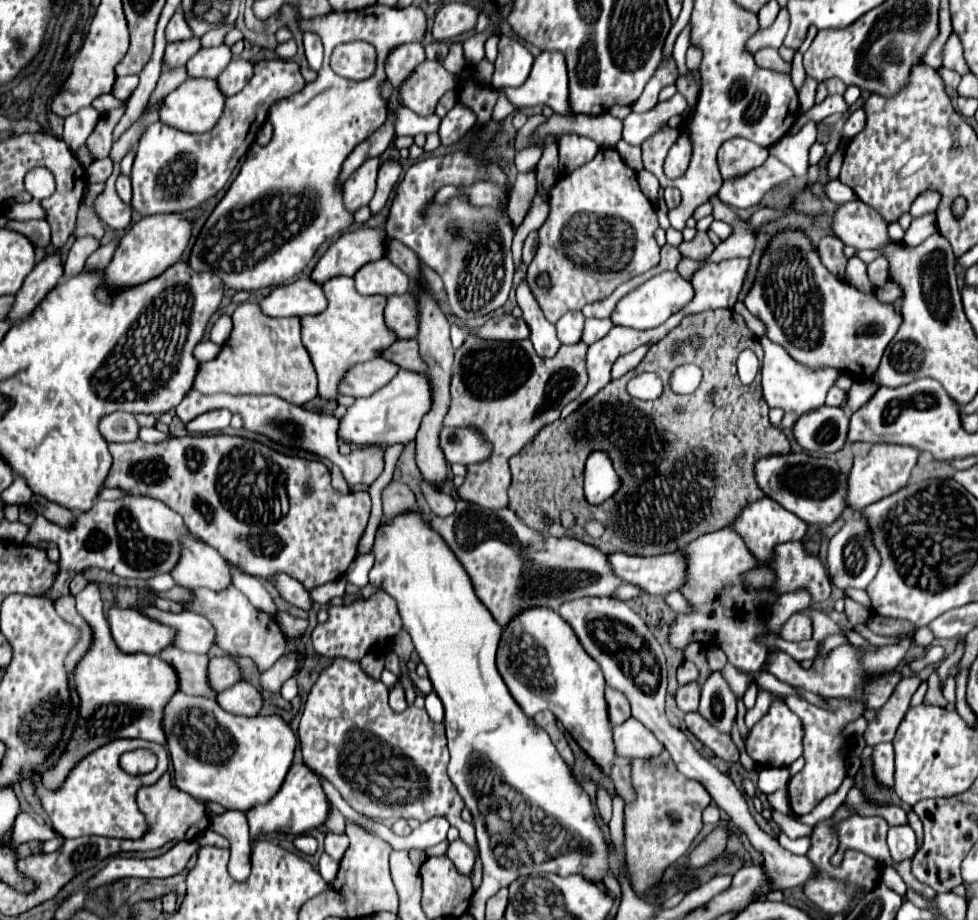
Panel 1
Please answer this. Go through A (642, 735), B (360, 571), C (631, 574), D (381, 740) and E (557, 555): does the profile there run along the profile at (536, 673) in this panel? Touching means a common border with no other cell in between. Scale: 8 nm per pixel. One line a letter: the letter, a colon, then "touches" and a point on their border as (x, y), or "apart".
A: touches (615, 746)
B: apart
C: apart
D: apart
E: touches (528, 609)

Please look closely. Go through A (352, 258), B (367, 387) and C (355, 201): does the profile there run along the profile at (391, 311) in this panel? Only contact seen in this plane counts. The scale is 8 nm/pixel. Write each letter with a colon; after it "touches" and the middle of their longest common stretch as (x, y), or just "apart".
A: apart
B: apart
C: apart

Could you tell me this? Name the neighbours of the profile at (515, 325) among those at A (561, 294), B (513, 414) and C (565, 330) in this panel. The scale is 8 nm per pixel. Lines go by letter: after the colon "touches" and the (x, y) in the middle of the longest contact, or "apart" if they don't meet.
A: apart
B: touches (497, 339)
C: apart

